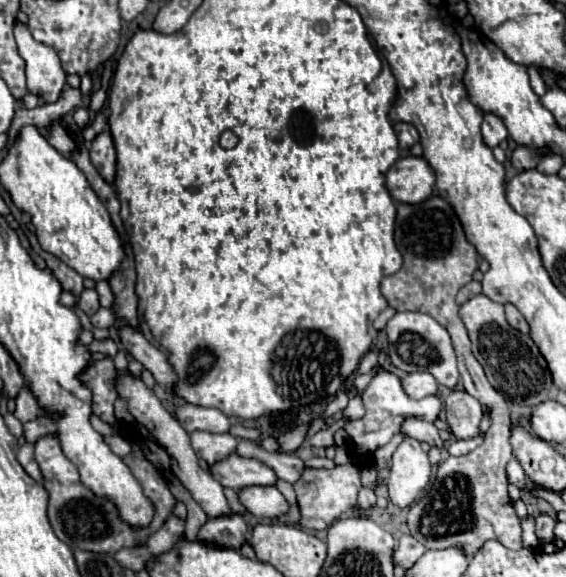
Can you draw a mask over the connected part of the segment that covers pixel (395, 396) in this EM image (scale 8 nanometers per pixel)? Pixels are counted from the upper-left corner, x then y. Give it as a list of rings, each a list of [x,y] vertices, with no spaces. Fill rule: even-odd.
[[[378,371],[374,375],[374,379],[370,381],[370,385],[366,387],[366,391],[362,393],[362,401],[364,401],[364,407],[366,407],[366,415],[358,421],[350,421],[344,425],[344,431],[348,433],[348,449],[350,449],[350,455],[358,461],[358,463],[366,463],[366,459],[380,447],[384,447],[394,433],[400,431],[402,427],[402,421],[408,419],[408,417],[420,417],[424,421],[430,421],[434,423],[440,415],[440,409],[442,409],[442,401],[436,397],[436,395],[430,395],[430,397],[424,397],[420,401],[416,399],[410,399],[402,385],[400,385],[400,379],[394,375],[394,373],[388,373],[388,371]]]

